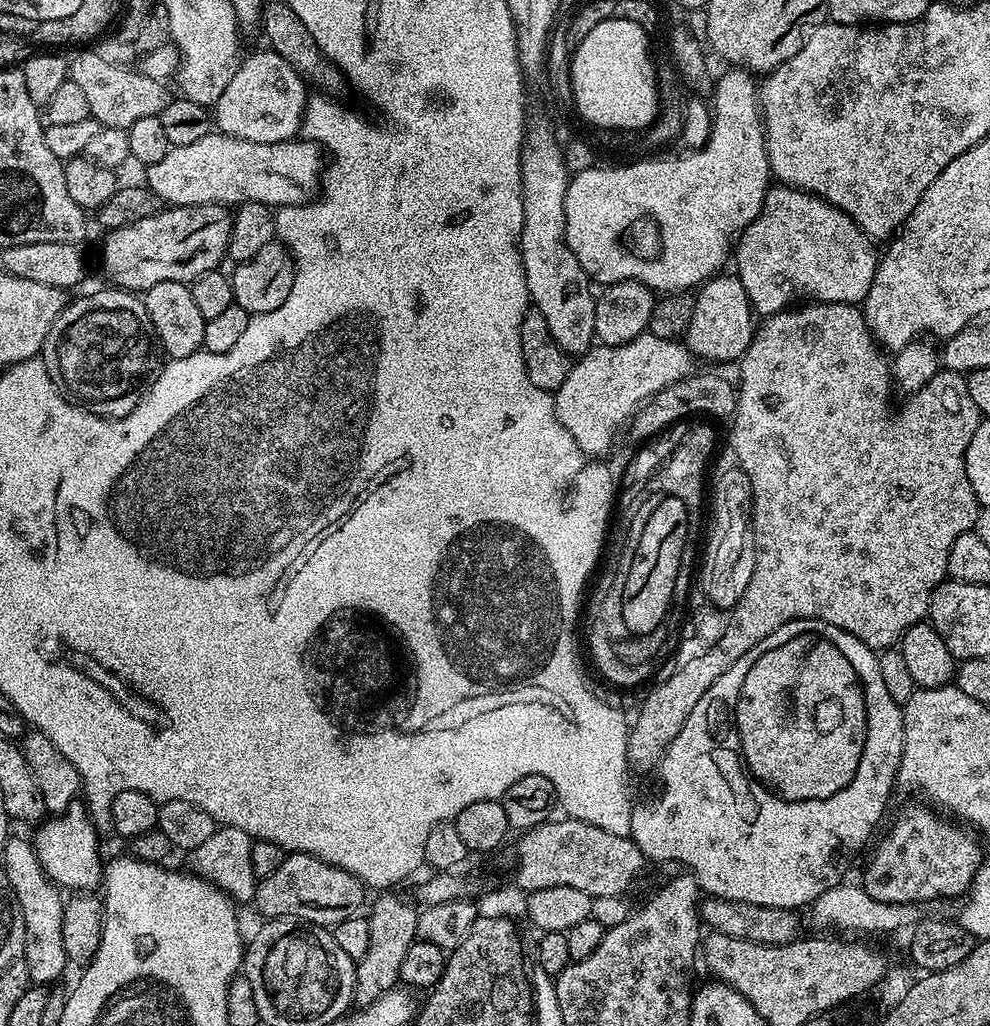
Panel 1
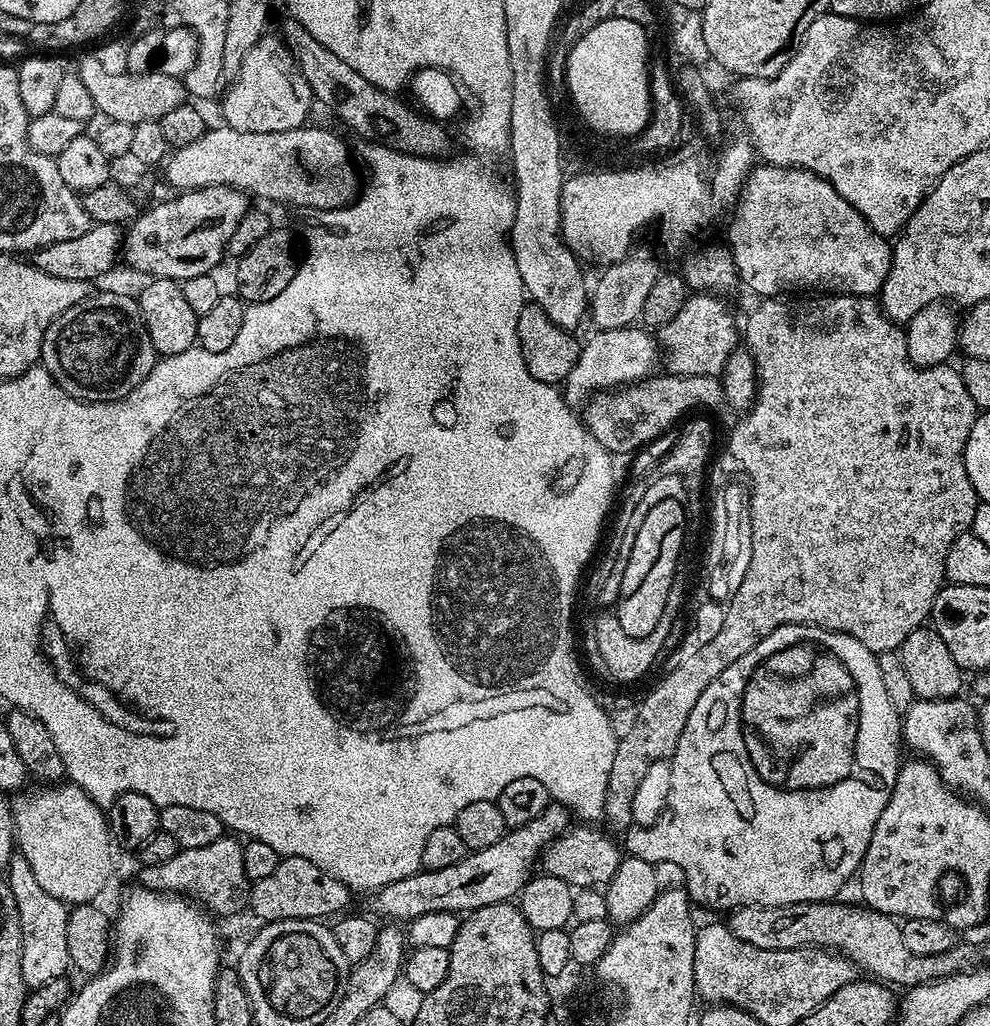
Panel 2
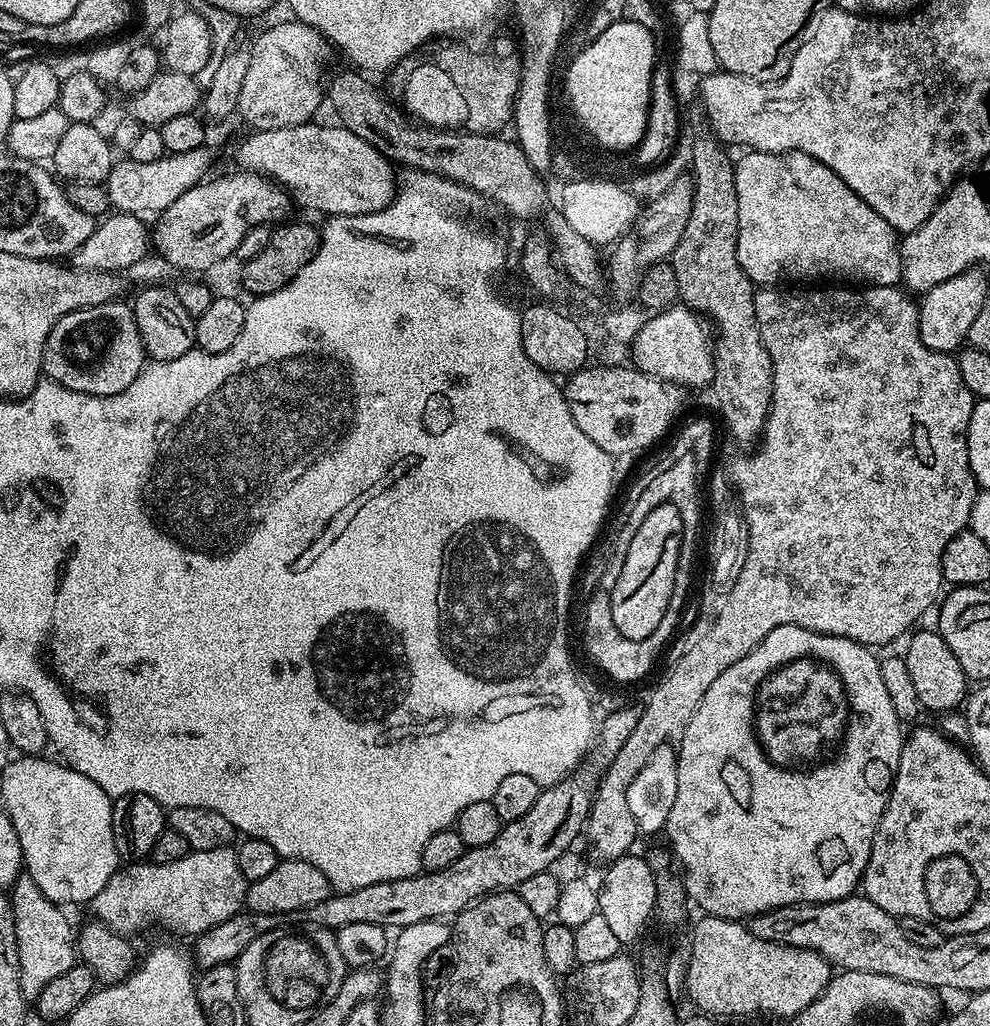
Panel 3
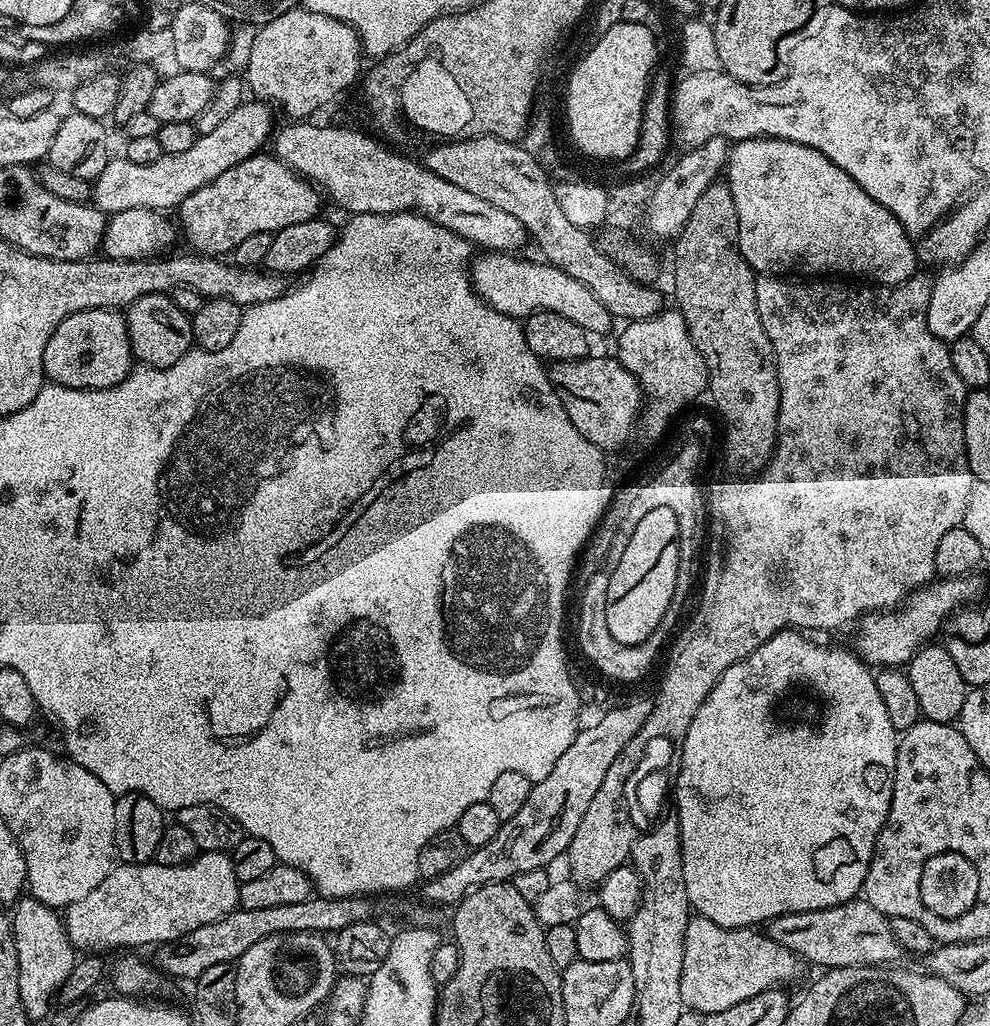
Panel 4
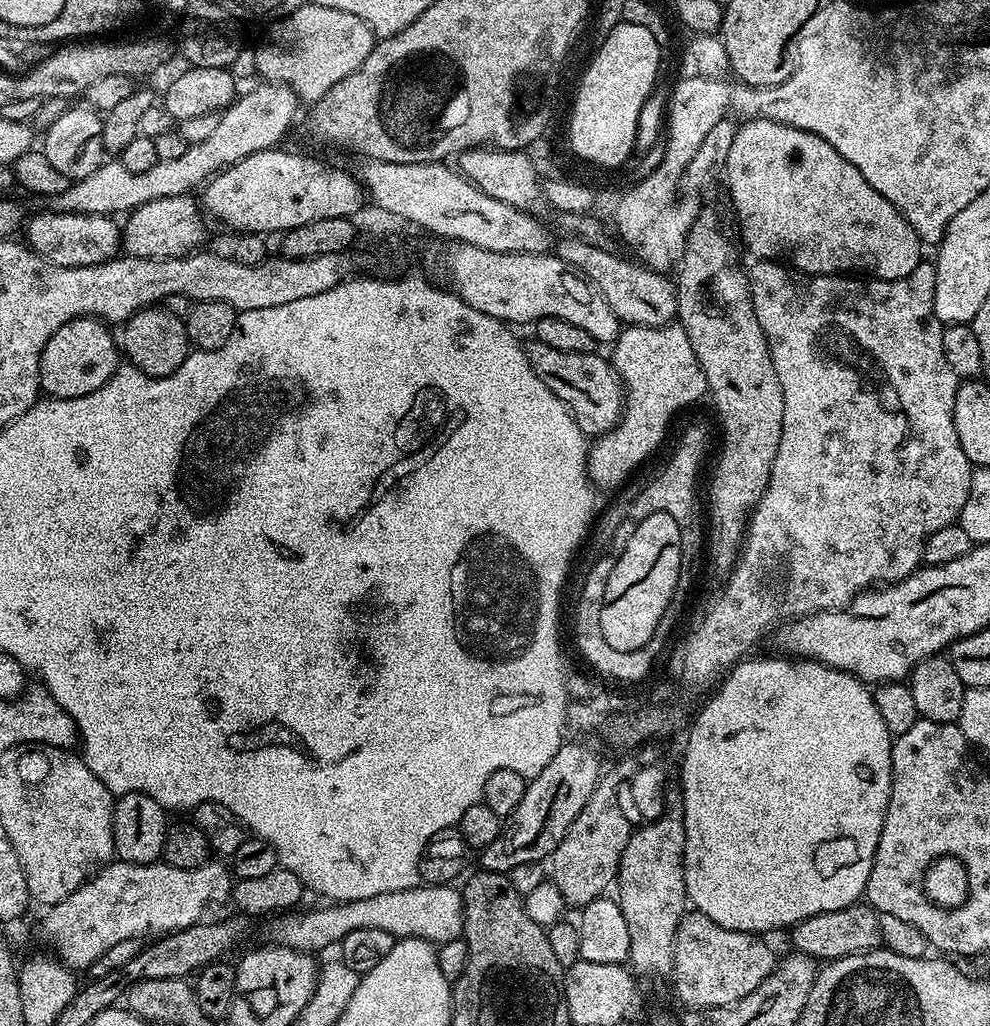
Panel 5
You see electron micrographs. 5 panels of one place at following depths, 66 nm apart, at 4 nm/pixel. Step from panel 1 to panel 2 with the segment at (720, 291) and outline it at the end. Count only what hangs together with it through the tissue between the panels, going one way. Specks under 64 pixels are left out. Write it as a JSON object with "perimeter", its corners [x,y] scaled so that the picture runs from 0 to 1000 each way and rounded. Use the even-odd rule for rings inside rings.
{"perimeter":[[[699,287],[694,289],[691,297],[681,310],[665,320],[665,335],[669,343],[669,351],[675,354],[674,362],[685,366],[722,366],[730,364],[733,353],[739,343],[745,339],[745,312],[739,309],[739,304],[730,296],[723,287]]]}

